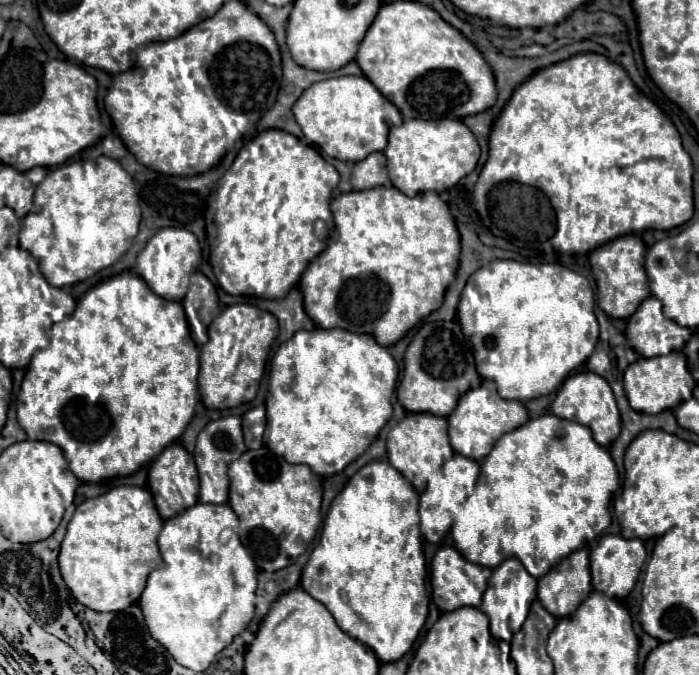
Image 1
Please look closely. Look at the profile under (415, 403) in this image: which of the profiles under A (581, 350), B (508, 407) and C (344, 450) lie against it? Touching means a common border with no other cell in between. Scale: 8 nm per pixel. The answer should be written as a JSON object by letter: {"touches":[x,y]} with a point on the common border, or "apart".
{"A":{"touches":[470,348]},"B":{"touches":[461,395]},"C":{"touches":[397,382]}}

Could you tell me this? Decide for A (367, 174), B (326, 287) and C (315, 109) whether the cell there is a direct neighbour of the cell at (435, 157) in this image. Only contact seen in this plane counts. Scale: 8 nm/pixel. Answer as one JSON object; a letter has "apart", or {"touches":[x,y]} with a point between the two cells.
{"A":{"touches":[386,167]},"B":{"touches":[416,194]},"C":{"touches":[388,133]}}

